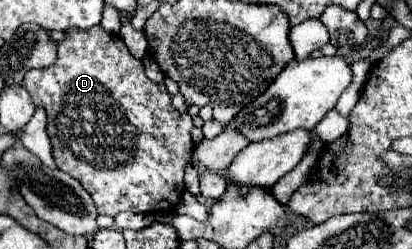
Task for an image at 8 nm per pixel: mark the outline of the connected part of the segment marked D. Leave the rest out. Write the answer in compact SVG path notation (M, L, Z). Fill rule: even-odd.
M100 25L86 31L66 31L66 39L58 43L56 63L30 69L30 73L24 75L24 87L34 105L46 109L48 135L58 167L82 183L92 195L100 215L114 217L122 211L162 215L178 205L182 197L178 181L184 177L184 167L194 147L190 139L190 129L194 127L192 117L188 113L180 115L178 109L174 109L164 83L154 83L146 77L142 61L130 55L118 35L104 33Z

